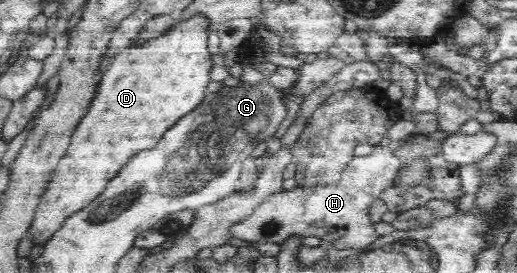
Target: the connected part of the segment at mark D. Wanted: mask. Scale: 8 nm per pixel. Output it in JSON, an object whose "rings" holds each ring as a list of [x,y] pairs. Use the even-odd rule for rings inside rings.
{"rings":[[[202,16],[179,21],[166,33],[166,36],[150,40],[144,46],[128,48],[126,52],[120,52],[110,62],[86,116],[82,118],[82,122],[78,124],[72,136],[66,156],[60,160],[58,168],[54,170],[52,179],[47,184],[47,189],[40,197],[32,224],[26,232],[26,236],[34,246],[37,244],[44,246],[66,219],[89,206],[90,202],[94,202],[105,191],[108,182],[120,172],[122,166],[128,164],[128,160],[134,154],[154,148],[160,136],[170,128],[170,124],[174,124],[174,120],[178,120],[178,116],[184,116],[186,112],[194,110],[200,104],[204,94],[207,94],[204,90],[211,82],[209,72],[212,68],[212,60],[207,45],[207,31],[210,28]]]}

